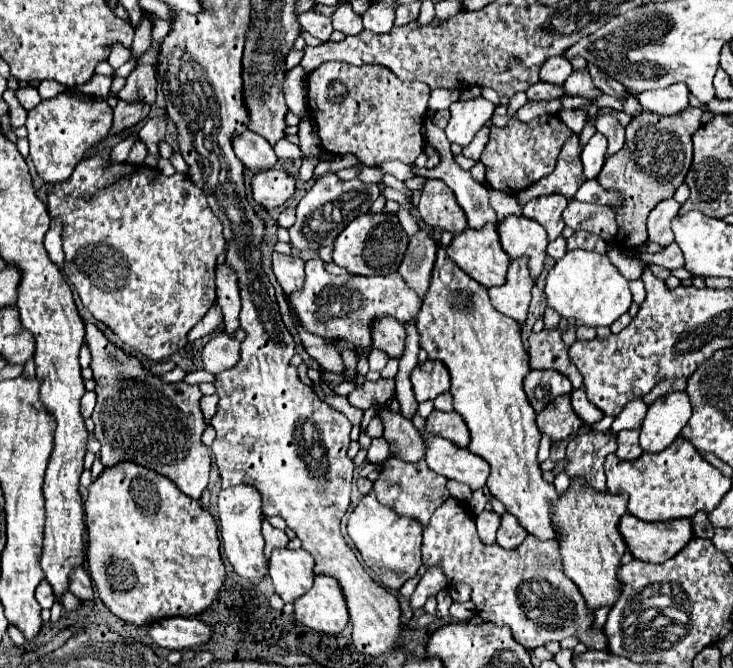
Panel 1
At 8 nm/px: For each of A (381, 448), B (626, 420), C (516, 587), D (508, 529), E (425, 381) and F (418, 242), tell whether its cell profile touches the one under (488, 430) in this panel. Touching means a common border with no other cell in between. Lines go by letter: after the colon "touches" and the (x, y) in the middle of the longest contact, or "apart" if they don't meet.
A: apart
B: apart
C: touches (540, 539)
D: touches (517, 521)
E: touches (445, 367)
F: touches (431, 273)

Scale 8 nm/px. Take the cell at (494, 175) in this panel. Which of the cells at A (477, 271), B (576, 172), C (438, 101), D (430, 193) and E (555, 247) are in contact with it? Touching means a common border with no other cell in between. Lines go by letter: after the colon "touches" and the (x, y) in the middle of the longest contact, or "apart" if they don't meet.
A: apart
B: touches (551, 172)
C: apart
D: apart
E: apart

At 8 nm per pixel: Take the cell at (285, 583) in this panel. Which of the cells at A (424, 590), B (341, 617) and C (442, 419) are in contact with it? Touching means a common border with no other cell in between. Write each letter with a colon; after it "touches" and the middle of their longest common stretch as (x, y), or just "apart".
A: apart
B: touches (306, 591)
C: apart

